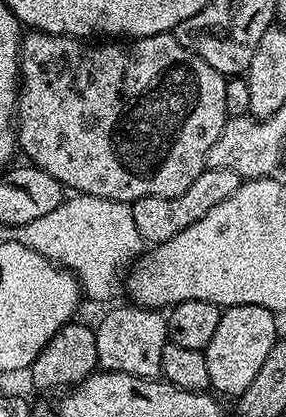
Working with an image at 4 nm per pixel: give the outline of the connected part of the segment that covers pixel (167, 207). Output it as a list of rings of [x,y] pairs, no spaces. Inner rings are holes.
[[[207,168],[198,176],[196,183],[192,183],[192,187],[188,187],[188,191],[184,191],[184,195],[175,197],[148,195],[144,199],[136,199],[130,205],[132,220],[136,223],[136,231],[140,231],[143,242],[147,246],[153,247],[164,243],[168,239],[172,239],[174,235],[180,235],[180,231],[192,227],[192,223],[196,223],[196,219],[204,219],[204,215],[208,215],[208,211],[212,211],[212,207],[216,207],[216,203],[224,203],[224,199],[228,199],[228,195],[232,195],[232,191],[239,189],[243,180],[244,178],[236,175],[236,171],[231,169]]]

